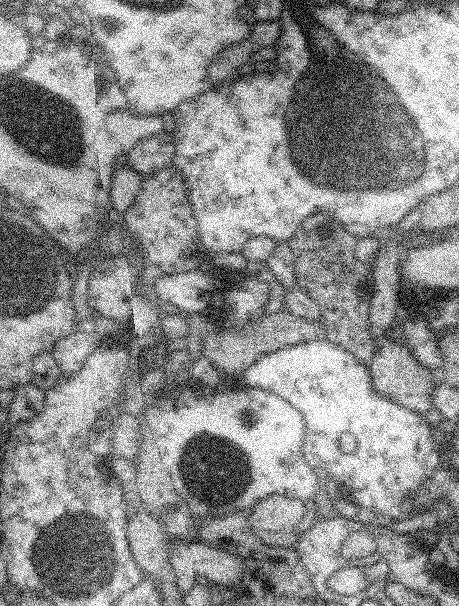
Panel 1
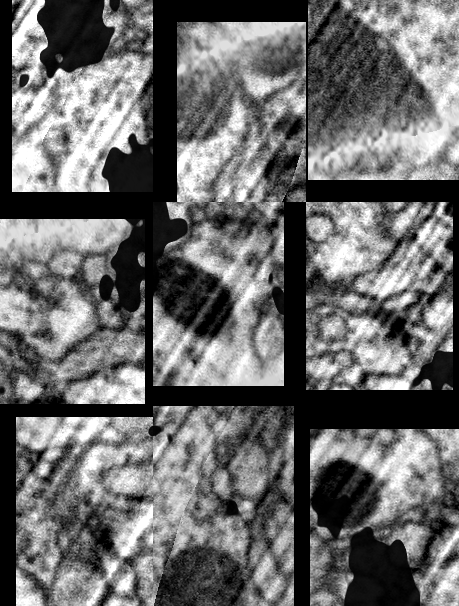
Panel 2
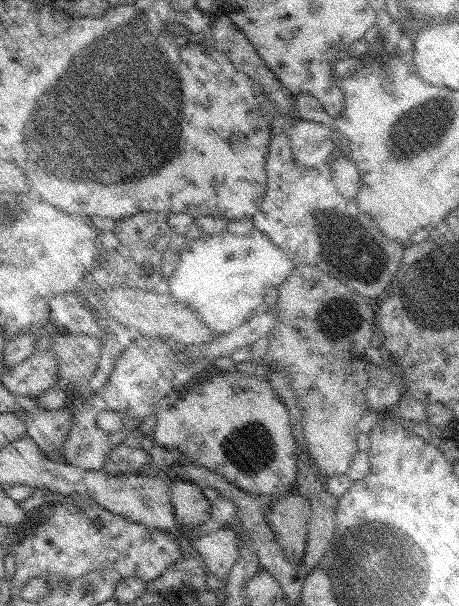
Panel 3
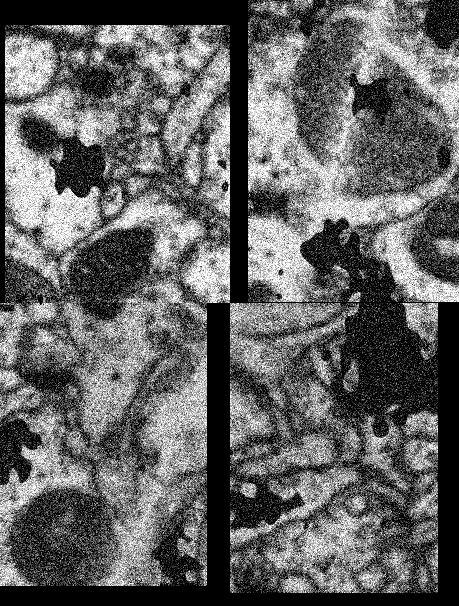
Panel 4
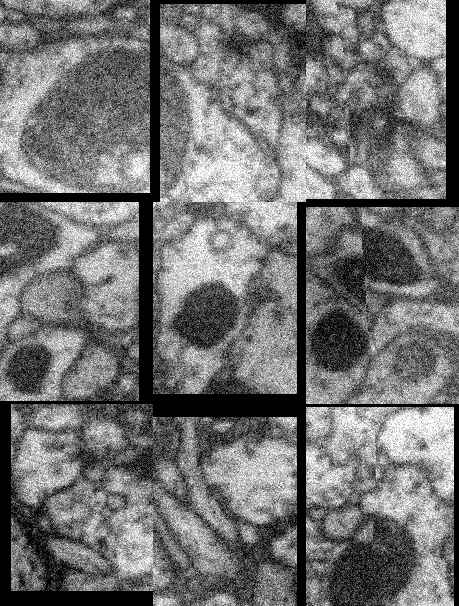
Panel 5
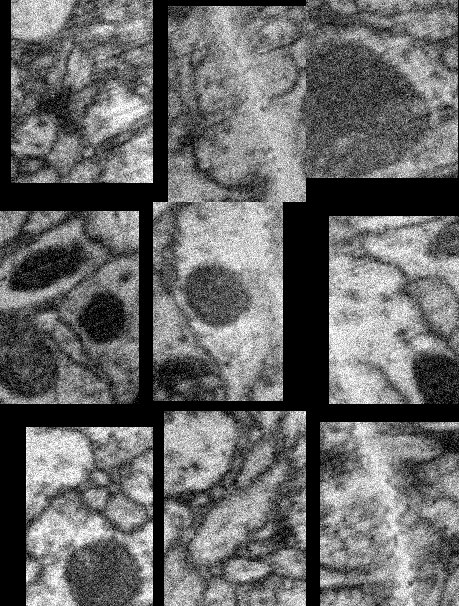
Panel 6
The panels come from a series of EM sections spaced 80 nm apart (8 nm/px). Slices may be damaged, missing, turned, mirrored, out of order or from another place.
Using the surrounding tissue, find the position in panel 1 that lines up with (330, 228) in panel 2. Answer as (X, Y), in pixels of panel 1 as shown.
(361, 443)

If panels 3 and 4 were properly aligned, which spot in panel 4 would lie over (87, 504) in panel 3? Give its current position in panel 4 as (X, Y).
(346, 500)

